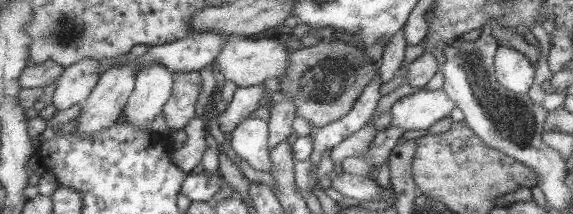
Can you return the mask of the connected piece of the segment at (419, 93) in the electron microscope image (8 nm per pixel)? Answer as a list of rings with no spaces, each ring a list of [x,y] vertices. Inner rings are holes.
[[[418,89],[396,100],[389,108],[390,127],[400,130],[426,130],[440,119],[447,118],[455,102],[442,89]]]

